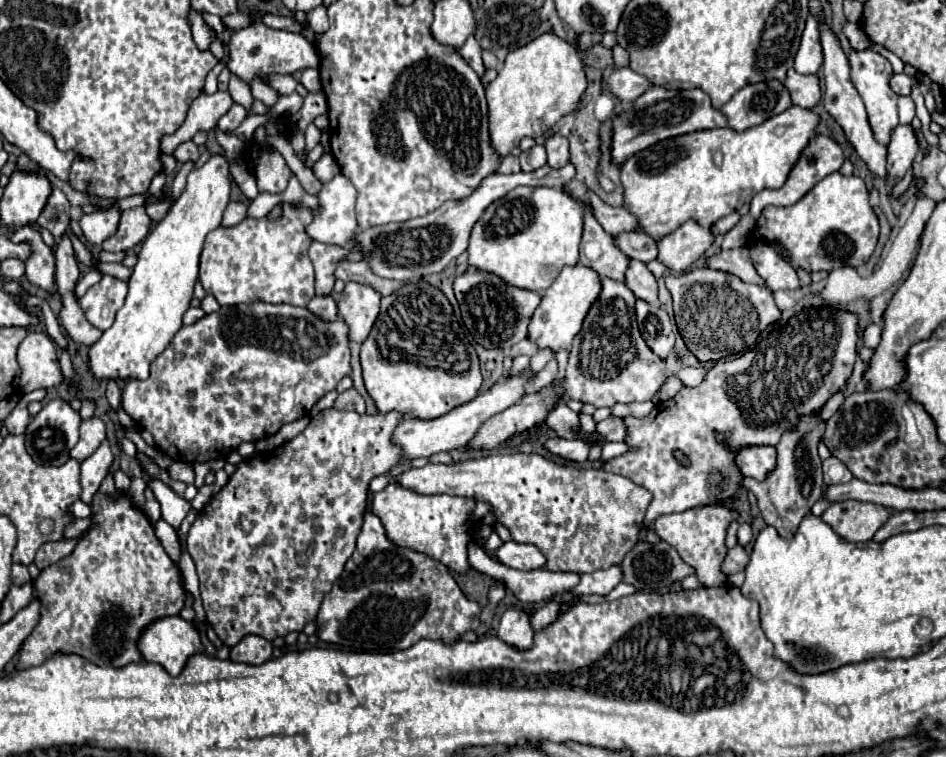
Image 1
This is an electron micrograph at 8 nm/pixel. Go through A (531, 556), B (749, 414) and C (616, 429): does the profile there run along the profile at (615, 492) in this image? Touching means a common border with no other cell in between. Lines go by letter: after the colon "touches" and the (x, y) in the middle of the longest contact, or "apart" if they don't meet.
A: touches (535, 546)
B: touches (635, 484)
C: apart

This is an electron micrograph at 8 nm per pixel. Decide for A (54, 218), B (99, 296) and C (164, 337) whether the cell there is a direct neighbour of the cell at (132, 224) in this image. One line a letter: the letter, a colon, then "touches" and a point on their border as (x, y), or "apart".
A: apart
B: apart
C: touches (147, 235)

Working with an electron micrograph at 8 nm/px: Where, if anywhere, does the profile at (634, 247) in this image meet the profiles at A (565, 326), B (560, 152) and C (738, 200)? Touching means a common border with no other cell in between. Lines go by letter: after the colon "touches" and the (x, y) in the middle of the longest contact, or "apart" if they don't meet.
A: apart
B: apart
C: touches (647, 234)

